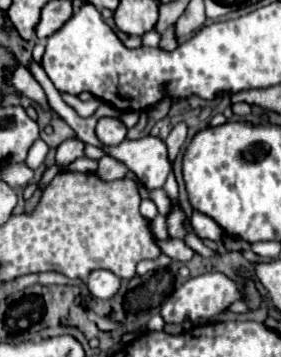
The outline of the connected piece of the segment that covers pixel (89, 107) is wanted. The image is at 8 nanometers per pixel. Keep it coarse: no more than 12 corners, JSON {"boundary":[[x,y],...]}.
{"boundary":[[61,94],[81,118],[91,116],[99,108],[99,100],[81,102],[77,96]]}

